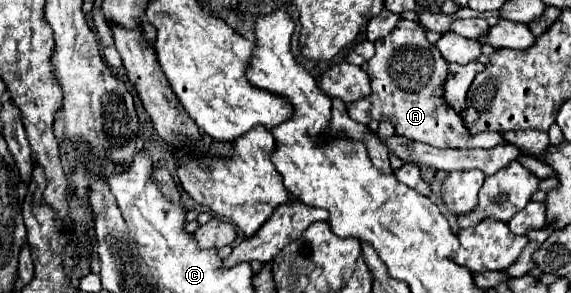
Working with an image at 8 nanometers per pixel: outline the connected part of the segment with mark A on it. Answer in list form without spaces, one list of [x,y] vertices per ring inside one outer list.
[[[402,18],[398,26],[400,28],[394,28],[388,36],[384,36],[384,40],[374,42],[376,44],[376,56],[372,56],[372,60],[368,60],[368,64],[362,64],[364,72],[372,80],[372,96],[348,104],[350,116],[354,116],[356,120],[366,120],[358,119],[358,112],[367,112],[370,114],[371,120],[392,122],[396,128],[396,136],[416,140],[416,142],[424,142],[424,144],[430,144],[436,148],[492,148],[498,144],[507,144],[498,132],[482,132],[482,134],[472,136],[468,132],[468,128],[464,128],[462,118],[456,116],[452,108],[448,108],[448,104],[444,102],[444,98],[440,94],[440,90],[444,86],[446,72],[448,72],[448,62],[440,56],[438,48],[426,40],[424,30],[418,26],[418,22]]]

